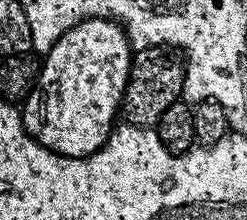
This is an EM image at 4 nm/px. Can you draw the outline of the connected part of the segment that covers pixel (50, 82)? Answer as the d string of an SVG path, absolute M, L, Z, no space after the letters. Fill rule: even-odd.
M88 18L86 21L79 22L74 28L66 31L66 33L52 45L50 52L43 55L38 84L33 86L27 98L23 99L22 117L24 120L24 128L27 130L28 135L43 144L46 149L52 150L56 154L65 154L67 158L86 158L96 150L102 149L104 142L114 129L114 123L117 121L115 118L118 118L120 102L124 99L124 89L128 83L128 73L132 67L133 53L132 44L128 41L128 36L124 33L123 26L118 22L113 22L111 18Z

